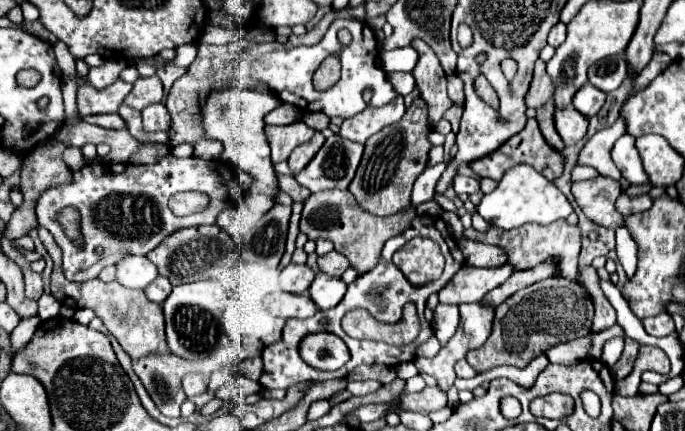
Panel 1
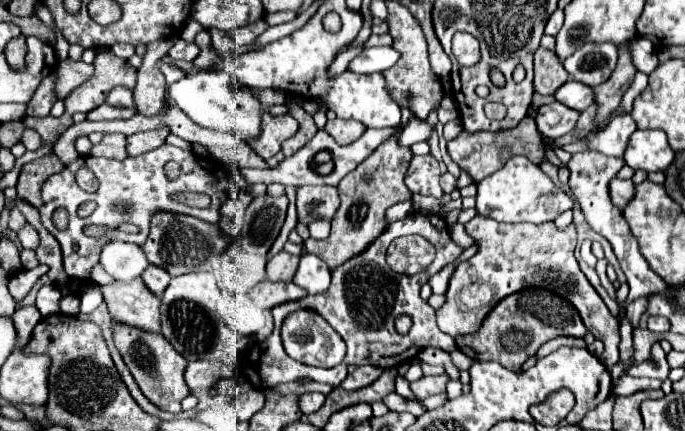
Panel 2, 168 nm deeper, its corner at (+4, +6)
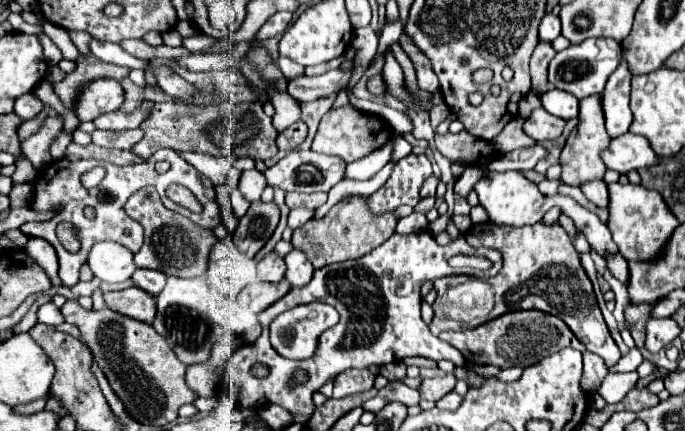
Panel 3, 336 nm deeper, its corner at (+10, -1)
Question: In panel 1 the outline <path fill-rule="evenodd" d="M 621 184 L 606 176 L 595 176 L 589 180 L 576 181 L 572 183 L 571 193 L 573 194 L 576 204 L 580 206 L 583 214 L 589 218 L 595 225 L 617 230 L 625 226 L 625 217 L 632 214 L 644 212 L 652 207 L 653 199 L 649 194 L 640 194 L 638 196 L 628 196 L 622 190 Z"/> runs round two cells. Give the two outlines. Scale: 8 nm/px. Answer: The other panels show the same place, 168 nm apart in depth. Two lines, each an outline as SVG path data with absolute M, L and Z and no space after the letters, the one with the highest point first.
M606 176L572 183L571 193L583 214L595 225L617 230L625 226L625 216L619 213L615 203L623 192L621 184Z
M622 192L617 198L615 207L619 213L627 217L628 215L644 212L652 207L653 199L649 194L640 194L638 196L628 196Z

